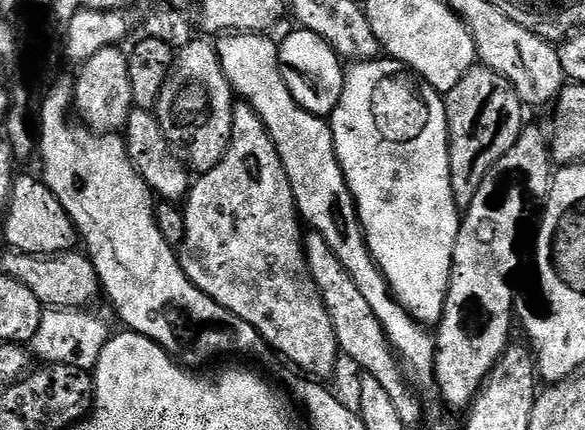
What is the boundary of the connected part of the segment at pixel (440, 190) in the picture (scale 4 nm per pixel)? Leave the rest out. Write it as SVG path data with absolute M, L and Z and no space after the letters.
M370 59L357 61L345 69L345 82L343 83L343 95L331 114L331 128L333 131L333 146L337 152L337 158L341 164L341 170L345 176L345 185L351 191L353 202L357 205L357 214L361 225L365 229L365 241L369 244L369 250L374 263L381 268L381 274L387 279L389 291L396 301L415 320L420 321L426 327L436 326L443 315L443 307L447 299L447 287L451 275L451 263L455 251L455 239L459 235L459 227L463 216L462 210L457 208L455 195L451 191L451 163L449 162L449 128L447 127L447 111L442 94L430 87L427 82L421 80L411 69L406 69L399 61L392 59Z

